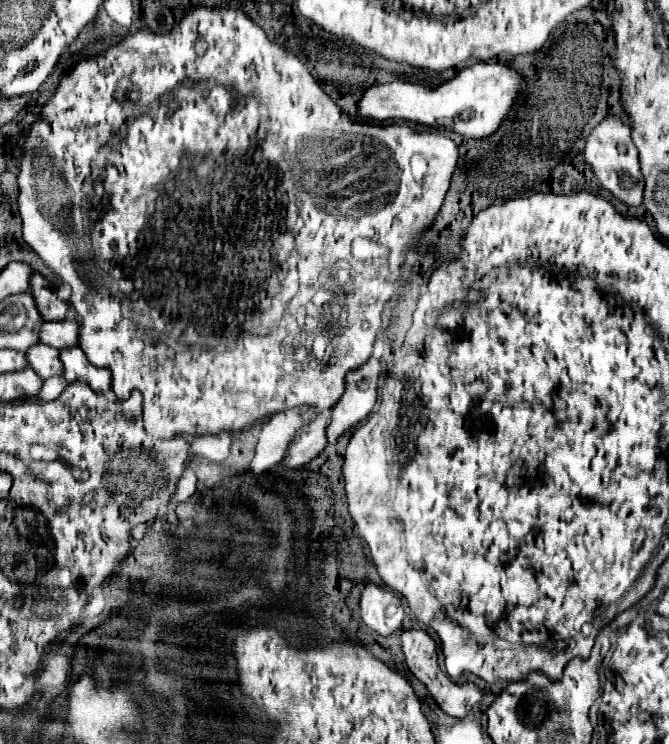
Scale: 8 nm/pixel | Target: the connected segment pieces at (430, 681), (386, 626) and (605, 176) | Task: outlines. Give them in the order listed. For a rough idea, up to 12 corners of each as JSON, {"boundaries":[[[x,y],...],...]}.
{"boundaries":[[[412,627],[400,633],[408,669],[452,717],[466,717],[482,691],[438,667],[436,641]],[[380,585],[362,591],[362,621],[382,637],[406,619],[400,597]],[[606,117],[588,137],[586,163],[604,189],[642,205],[644,177],[632,125]]]}

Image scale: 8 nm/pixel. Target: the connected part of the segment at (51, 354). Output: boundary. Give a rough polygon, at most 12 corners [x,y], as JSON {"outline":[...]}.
{"outline":[[38,343],[26,359],[42,379],[60,377],[60,351]]}

